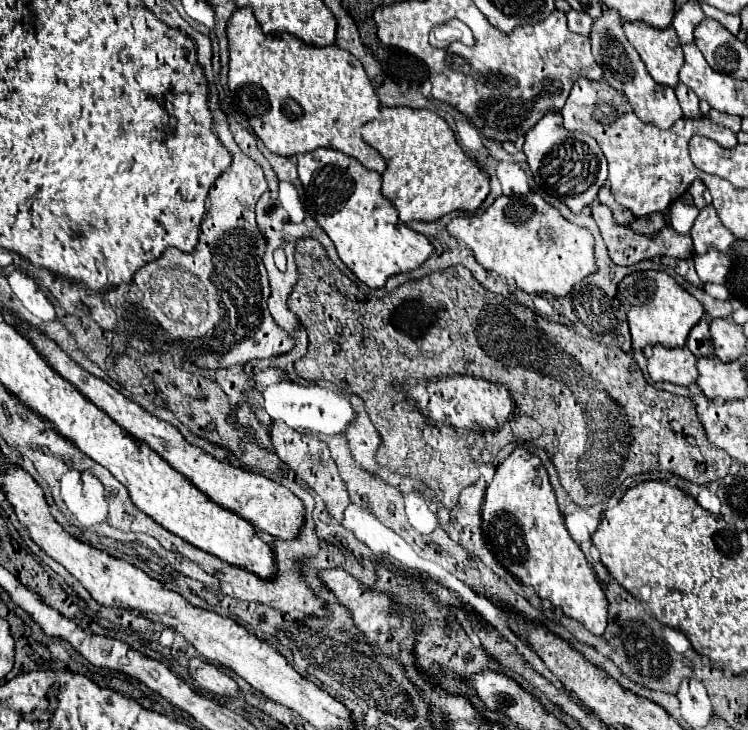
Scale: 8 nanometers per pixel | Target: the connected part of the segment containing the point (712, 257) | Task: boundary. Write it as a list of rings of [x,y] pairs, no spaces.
[[[710,250],[704,256],[694,256],[694,266],[702,282],[718,282],[722,284],[732,268],[732,260],[728,254],[722,254],[718,250]]]

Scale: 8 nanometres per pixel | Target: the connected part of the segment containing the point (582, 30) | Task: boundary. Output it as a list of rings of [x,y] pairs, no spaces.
[[[570,10],[566,16],[568,16],[568,30],[570,32],[578,32],[582,36],[590,36],[590,28],[592,28],[594,20],[586,12]]]

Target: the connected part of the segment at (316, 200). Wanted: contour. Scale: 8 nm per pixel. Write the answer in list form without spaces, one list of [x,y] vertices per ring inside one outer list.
[[[316,148],[314,152],[298,154],[298,178],[304,186],[304,208],[308,214],[320,224],[320,228],[330,236],[334,242],[340,260],[346,264],[346,268],[362,280],[368,288],[380,288],[384,286],[388,276],[408,272],[418,268],[434,250],[430,240],[426,240],[422,234],[408,228],[404,222],[398,220],[396,208],[382,196],[380,192],[380,174],[374,170],[364,168],[358,160],[332,150],[332,148]]]

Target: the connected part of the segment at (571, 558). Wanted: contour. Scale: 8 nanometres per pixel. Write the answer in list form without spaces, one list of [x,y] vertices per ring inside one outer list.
[[[518,446],[498,468],[494,474],[494,480],[486,488],[486,498],[484,498],[484,508],[482,508],[482,518],[484,518],[484,534],[488,548],[492,554],[506,566],[506,570],[524,586],[532,586],[534,592],[542,598],[548,600],[554,608],[560,608],[564,616],[570,616],[572,620],[578,620],[584,624],[592,634],[602,636],[606,630],[606,616],[608,616],[608,600],[604,596],[604,590],[600,582],[596,580],[594,570],[584,558],[584,552],[580,546],[570,538],[564,518],[558,510],[554,490],[548,482],[548,474],[544,466],[540,464],[540,458],[530,454],[526,448]]]

